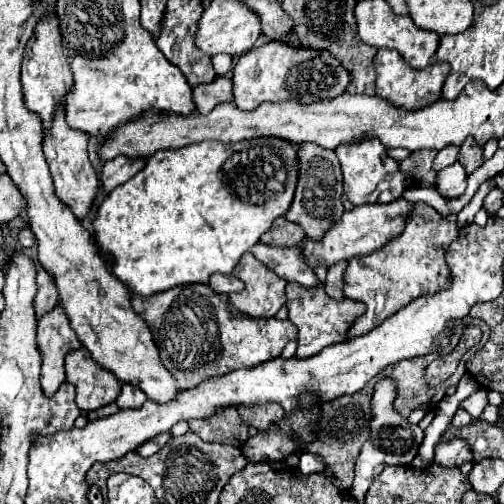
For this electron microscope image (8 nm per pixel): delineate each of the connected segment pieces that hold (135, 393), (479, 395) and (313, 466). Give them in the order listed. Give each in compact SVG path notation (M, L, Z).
M124 383L122 393L116 399L116 405L120 409L140 409L144 405L144 401L146 401L146 395L140 389L136 389L134 385Z
M478 389L472 397L468 397L468 399L464 399L464 401L460 403L460 409L468 411L474 419L478 419L478 417L480 417L480 413L484 411L484 407L486 407L486 405L488 405L486 391L484 391L484 389Z
M302 453L300 455L300 471L302 473L324 473L326 471L326 463L322 457L314 455L314 453Z

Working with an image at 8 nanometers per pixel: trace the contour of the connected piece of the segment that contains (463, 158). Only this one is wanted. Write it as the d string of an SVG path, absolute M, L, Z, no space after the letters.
M468 137L462 145L460 145L460 153L458 153L458 163L464 167L466 175L472 173L472 169L480 167L484 163L484 157L482 157L482 151L484 147L476 143L474 137Z

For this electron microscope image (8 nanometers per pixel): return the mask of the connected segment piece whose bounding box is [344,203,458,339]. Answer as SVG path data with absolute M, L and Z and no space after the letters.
M416 203L414 215L406 223L406 231L400 237L392 239L392 243L384 245L376 253L350 259L344 273L344 295L348 299L362 301L366 305L366 313L354 321L352 331L348 331L348 339L372 331L412 299L436 293L436 289L448 285L450 269L444 261L444 253L458 237L456 215L440 217L436 209L428 209L428 213L422 213L422 209L424 205Z

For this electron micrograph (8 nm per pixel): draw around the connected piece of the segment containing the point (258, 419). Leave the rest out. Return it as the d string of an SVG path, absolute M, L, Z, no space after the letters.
M264 403L264 405L254 405L254 407L238 407L240 417L244 419L246 425L256 427L258 431L266 431L276 419L284 417L284 409L278 403Z

